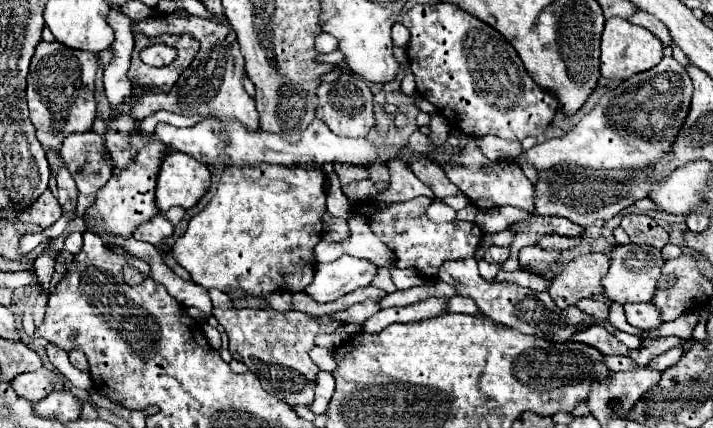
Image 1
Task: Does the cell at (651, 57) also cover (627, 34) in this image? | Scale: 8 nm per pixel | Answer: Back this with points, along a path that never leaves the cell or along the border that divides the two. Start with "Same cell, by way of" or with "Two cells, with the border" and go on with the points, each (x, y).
Same cell, by way of (638, 46)

